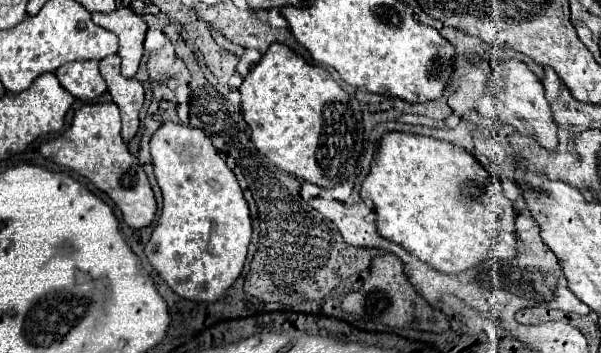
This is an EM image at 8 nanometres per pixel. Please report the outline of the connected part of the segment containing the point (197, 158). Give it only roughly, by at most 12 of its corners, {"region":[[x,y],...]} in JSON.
{"region":[[196,127],[150,155],[164,205],[146,257],[180,297],[238,279],[252,221]]}

